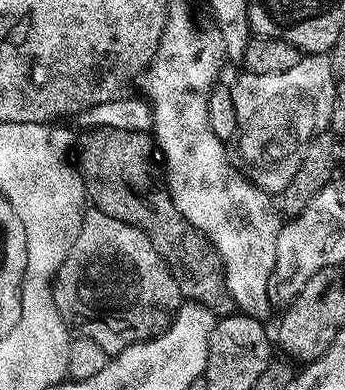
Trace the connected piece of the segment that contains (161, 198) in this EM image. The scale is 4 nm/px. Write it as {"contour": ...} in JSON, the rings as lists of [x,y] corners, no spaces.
{"contour":[[[102,127],[101,129],[89,129],[87,131],[81,132],[79,134],[81,137],[78,137],[78,140],[74,145],[74,161],[78,166],[78,172],[80,178],[84,181],[84,191],[87,197],[87,200],[91,202],[95,208],[102,210],[106,215],[110,215],[114,219],[122,219],[122,223],[128,223],[133,225],[134,227],[141,229],[143,233],[148,236],[150,239],[150,243],[154,247],[154,251],[158,251],[158,255],[162,258],[162,260],[166,263],[166,267],[170,271],[170,275],[174,277],[174,283],[178,283],[178,291],[180,292],[181,298],[187,299],[189,302],[205,305],[207,309],[212,310],[213,314],[217,318],[227,317],[235,312],[237,312],[236,304],[234,303],[234,299],[230,295],[230,291],[226,287],[226,279],[224,278],[224,268],[220,266],[220,256],[218,255],[218,251],[213,247],[212,244],[206,240],[202,234],[193,227],[192,224],[189,223],[187,219],[185,219],[182,214],[180,214],[177,209],[175,203],[172,201],[172,197],[168,194],[167,188],[158,180],[158,169],[152,166],[152,153],[154,157],[154,141],[151,136],[147,132],[139,133],[138,131],[122,131],[118,127]]]}

